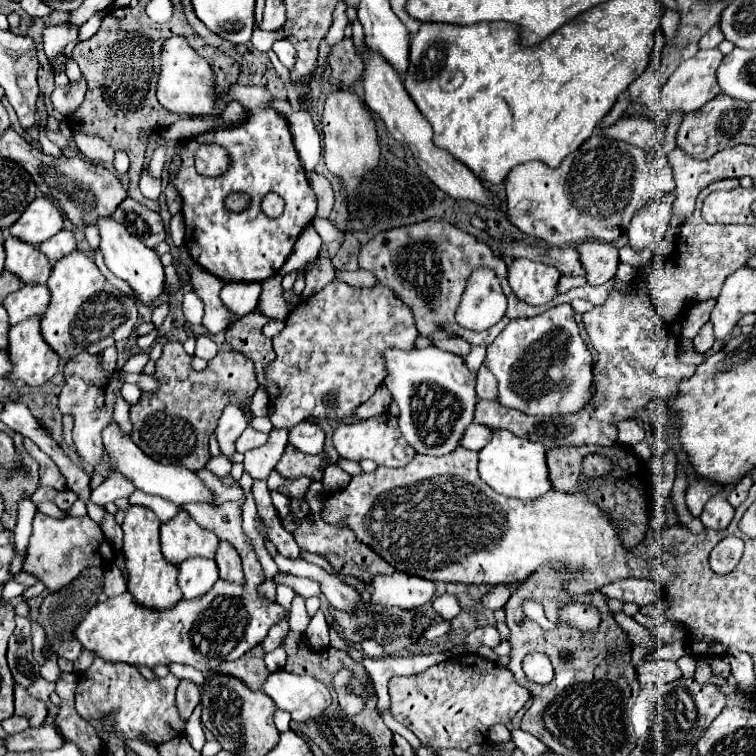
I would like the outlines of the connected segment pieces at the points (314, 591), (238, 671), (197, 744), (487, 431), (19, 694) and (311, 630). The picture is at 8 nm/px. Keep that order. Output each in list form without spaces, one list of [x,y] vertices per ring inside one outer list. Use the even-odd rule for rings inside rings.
[[[276,573],[274,575],[274,583],[284,583],[288,587],[292,587],[298,595],[302,597],[312,597],[319,596],[320,586],[317,581],[312,581],[312,579],[304,579],[304,577],[294,577],[294,575],[286,575],[286,573]]]
[[[256,645],[254,649],[246,651],[240,659],[228,661],[228,663],[220,663],[216,669],[208,671],[208,675],[210,677],[212,675],[236,677],[246,687],[250,687],[252,691],[260,691],[260,683],[264,683],[264,679],[270,675],[270,671],[264,665],[264,647]]]
[[[198,705],[194,709],[194,713],[192,713],[192,717],[190,717],[190,721],[188,721],[188,725],[185,727],[185,737],[188,739],[190,745],[199,752],[206,742],[203,725],[200,723],[200,711],[202,711],[200,707],[202,705]]]
[[[472,423],[472,425],[464,431],[464,435],[462,435],[462,439],[460,439],[460,445],[462,445],[464,449],[470,449],[470,451],[480,451],[480,447],[484,447],[484,443],[488,441],[488,435],[492,435],[492,429],[490,429],[490,427]]]
[[[14,685],[14,703],[16,703],[16,715],[28,717],[32,727],[40,727],[46,719],[46,703],[34,699],[28,695],[28,691],[20,685]]]
[[[318,611],[316,617],[310,619],[306,631],[304,631],[304,641],[312,651],[324,651],[330,647],[330,637],[328,637],[328,623],[324,619],[324,613]]]

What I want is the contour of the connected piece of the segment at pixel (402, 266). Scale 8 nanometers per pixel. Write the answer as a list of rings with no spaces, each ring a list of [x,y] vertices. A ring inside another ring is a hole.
[[[428,219],[424,223],[414,223],[412,227],[398,227],[396,231],[382,231],[380,235],[376,235],[376,239],[372,239],[372,243],[362,247],[362,251],[358,255],[358,263],[360,263],[360,269],[374,273],[374,277],[378,279],[380,285],[392,289],[394,295],[404,305],[410,307],[420,335],[430,335],[442,327],[448,333],[452,333],[454,337],[466,339],[472,347],[476,347],[476,345],[488,347],[500,335],[500,331],[508,325],[508,321],[514,317],[536,317],[536,315],[544,313],[546,309],[560,305],[560,303],[570,303],[572,299],[586,299],[586,301],[592,301],[594,305],[602,305],[606,301],[608,293],[612,293],[612,291],[622,293],[622,291],[630,289],[628,283],[624,283],[620,279],[612,279],[610,283],[604,283],[598,287],[592,287],[586,283],[584,287],[570,289],[568,293],[556,295],[550,303],[540,305],[540,307],[526,305],[512,293],[512,289],[506,281],[506,277],[508,277],[506,261],[500,255],[496,255],[486,243],[474,239],[472,235],[460,231],[458,227],[454,227],[452,223],[448,223],[444,219]],[[410,245],[418,245],[422,253],[404,253],[406,247],[410,247]],[[478,265],[496,267],[496,273],[500,275],[500,283],[504,285],[504,293],[508,297],[508,315],[500,323],[496,323],[494,329],[488,329],[486,333],[464,331],[454,319],[454,313],[456,313],[456,307],[460,305],[460,295],[466,287],[468,275],[470,275],[472,267],[478,267]]]

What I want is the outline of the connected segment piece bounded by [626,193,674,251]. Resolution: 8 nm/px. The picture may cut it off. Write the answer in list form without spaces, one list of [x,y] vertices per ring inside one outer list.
[[[672,193],[662,195],[660,199],[656,199],[656,203],[644,207],[644,211],[636,215],[636,219],[632,219],[626,233],[628,233],[628,245],[634,251],[650,249],[650,243],[662,237],[662,233],[668,229],[668,219],[672,217],[672,203],[674,203]]]

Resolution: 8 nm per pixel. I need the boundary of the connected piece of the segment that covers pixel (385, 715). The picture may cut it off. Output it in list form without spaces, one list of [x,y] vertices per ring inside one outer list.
[[[378,709],[378,715],[384,719],[384,723],[394,731],[394,733],[398,733],[398,735],[402,735],[402,737],[406,737],[408,741],[410,741],[410,745],[412,745],[412,749],[414,751],[418,751],[418,747],[422,745],[420,741],[418,741],[418,737],[410,731],[410,729],[406,729],[402,723],[398,723],[394,717],[392,717],[392,713],[390,713],[390,709]]]

